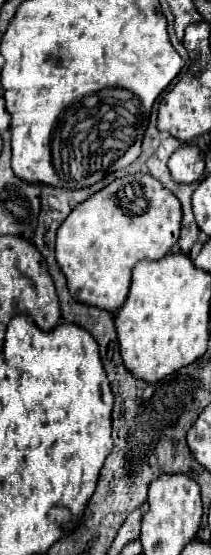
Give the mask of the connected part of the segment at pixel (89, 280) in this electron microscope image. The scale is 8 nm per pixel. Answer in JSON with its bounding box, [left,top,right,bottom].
[55,173,183,313]

